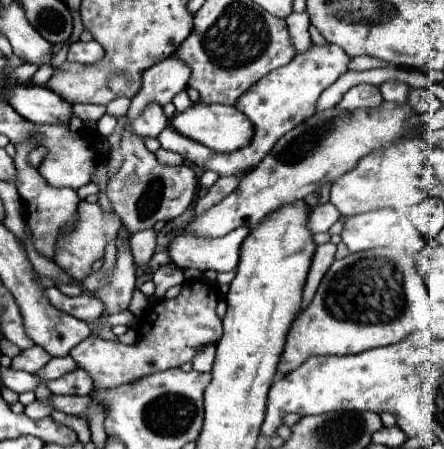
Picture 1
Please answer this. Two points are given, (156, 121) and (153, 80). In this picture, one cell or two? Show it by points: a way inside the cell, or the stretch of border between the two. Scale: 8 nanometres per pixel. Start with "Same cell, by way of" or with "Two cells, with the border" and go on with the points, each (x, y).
Two cells, with the border (127, 120), (137, 119), (144, 112), (144, 109), (147, 108), (148, 105), (158, 104), (162, 106)

